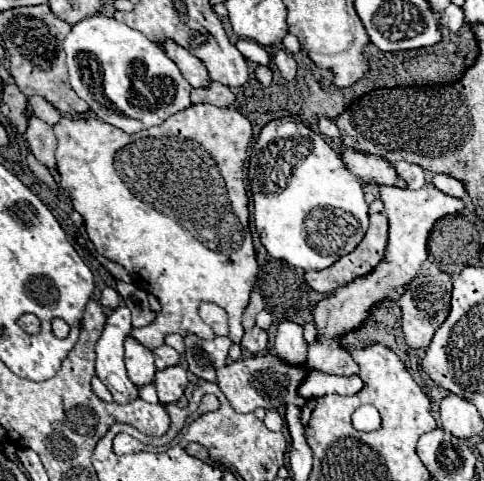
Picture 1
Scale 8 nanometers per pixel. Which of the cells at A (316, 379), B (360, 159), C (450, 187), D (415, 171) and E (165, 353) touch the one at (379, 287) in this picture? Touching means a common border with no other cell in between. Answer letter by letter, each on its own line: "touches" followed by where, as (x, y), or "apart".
A: touches (331, 373)
B: touches (393, 187)
C: touches (447, 193)
D: touches (418, 188)
E: apart

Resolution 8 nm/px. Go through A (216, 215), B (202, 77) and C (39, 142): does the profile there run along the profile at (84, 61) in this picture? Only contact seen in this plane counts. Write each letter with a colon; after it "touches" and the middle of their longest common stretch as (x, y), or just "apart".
A: touches (141, 129)
B: touches (177, 66)
C: apart

